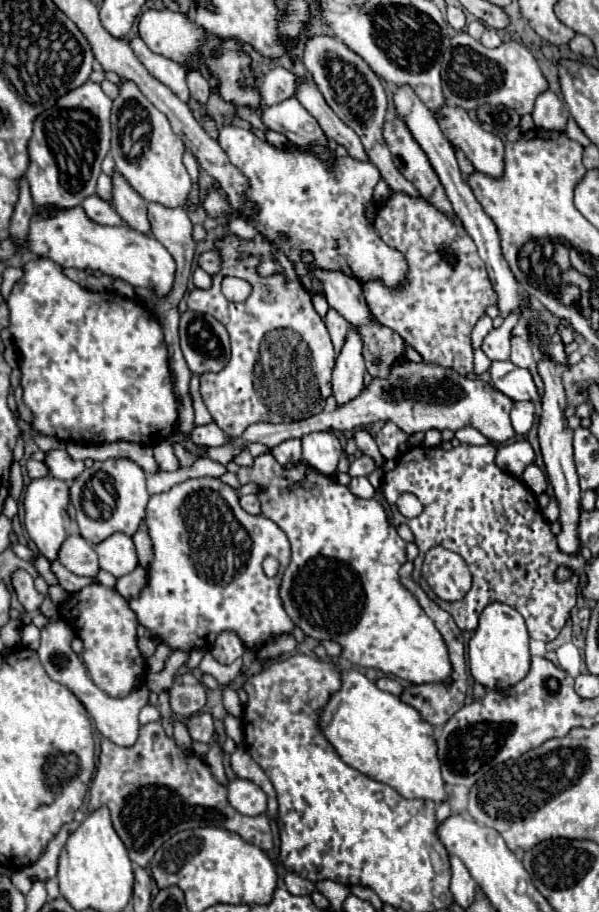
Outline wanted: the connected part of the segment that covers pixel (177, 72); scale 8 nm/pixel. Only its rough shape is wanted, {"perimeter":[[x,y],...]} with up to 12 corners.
{"perimeter":[[140,38],[130,46],[156,80],[190,98],[186,70],[154,54]]}

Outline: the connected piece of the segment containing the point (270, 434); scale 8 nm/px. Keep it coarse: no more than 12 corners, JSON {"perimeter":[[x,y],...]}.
{"perimeter":[[404,362],[358,398],[290,424],[252,424],[206,456],[222,466],[262,442],[394,422],[516,436],[512,400],[480,378]]}

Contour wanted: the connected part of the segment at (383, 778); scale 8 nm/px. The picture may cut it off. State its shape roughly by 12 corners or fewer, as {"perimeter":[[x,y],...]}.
{"perimeter":[[356,670],[320,728],[404,798],[450,796],[434,726]]}

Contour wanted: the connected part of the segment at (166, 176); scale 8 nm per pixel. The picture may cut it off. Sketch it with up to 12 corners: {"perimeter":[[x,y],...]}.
{"perimeter":[[134,82],[112,106],[116,170],[146,200],[186,204],[186,152]]}

